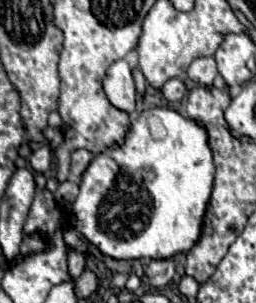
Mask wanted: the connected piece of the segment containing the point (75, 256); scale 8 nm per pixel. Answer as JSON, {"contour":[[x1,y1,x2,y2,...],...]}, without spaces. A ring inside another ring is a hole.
{"contour":[[67,248,67,264,69,264,69,274,73,280,77,280,81,276,81,272,85,270,85,258,81,252]]}

